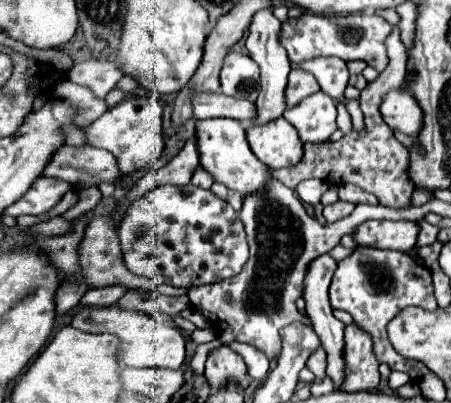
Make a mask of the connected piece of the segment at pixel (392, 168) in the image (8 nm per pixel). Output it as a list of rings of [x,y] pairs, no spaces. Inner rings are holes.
[[[392,26],[390,36],[386,38],[386,50],[388,50],[390,64],[374,82],[368,82],[360,94],[360,108],[364,112],[366,130],[364,132],[352,130],[350,134],[344,134],[338,142],[304,144],[304,156],[296,166],[274,170],[274,176],[280,182],[284,182],[290,188],[294,188],[298,182],[302,182],[306,178],[320,178],[320,180],[336,184],[336,186],[356,184],[362,190],[376,194],[376,198],[380,200],[382,206],[388,206],[388,208],[408,208],[410,206],[410,196],[414,192],[414,184],[408,178],[408,164],[410,164],[408,156],[410,154],[404,146],[400,146],[400,142],[396,142],[392,130],[388,128],[388,124],[382,120],[382,114],[380,114],[380,104],[382,104],[384,96],[392,88],[398,88],[406,76],[408,56],[406,56],[406,48],[400,40],[398,26]]]

